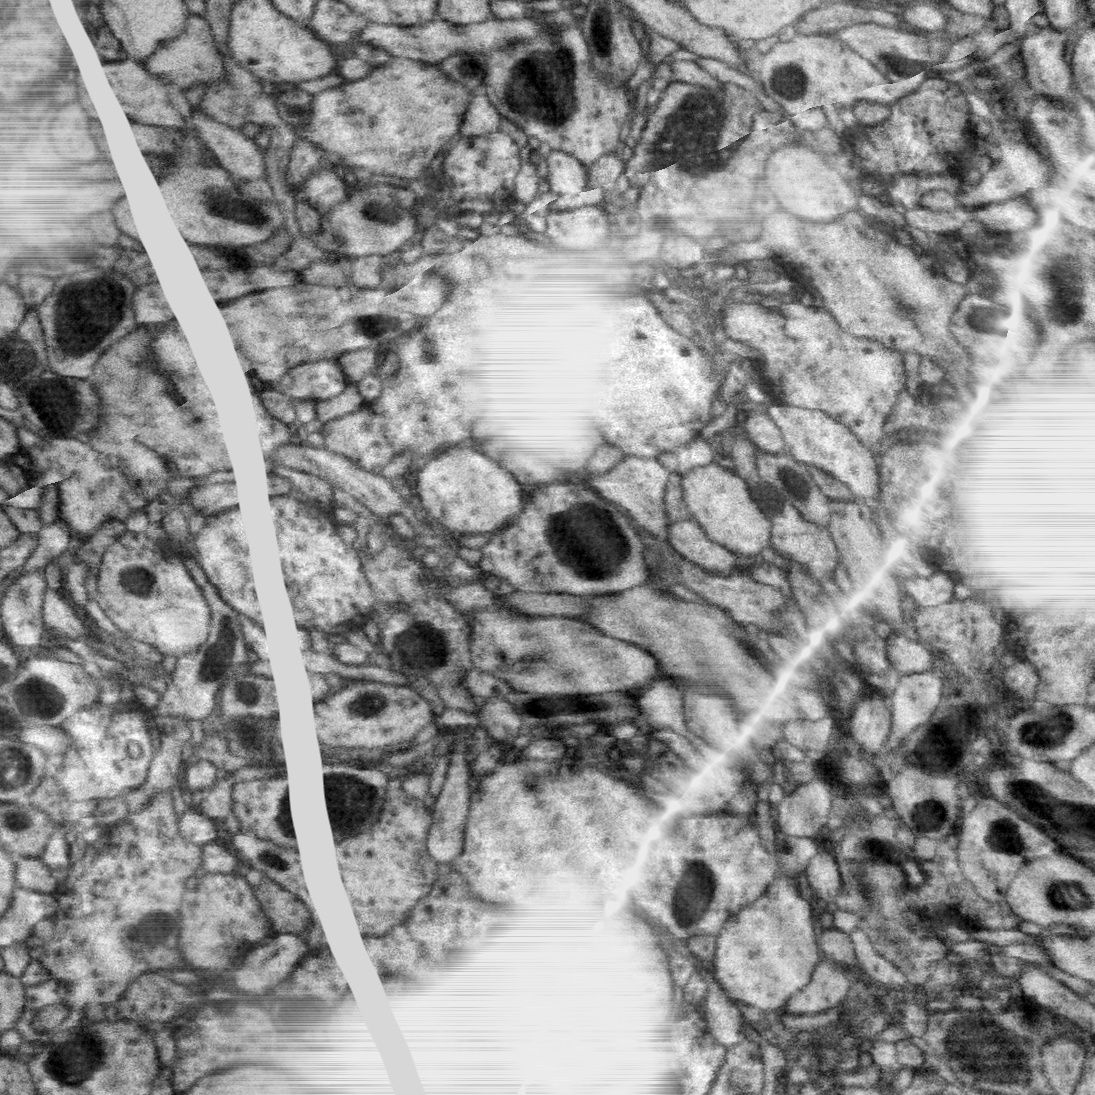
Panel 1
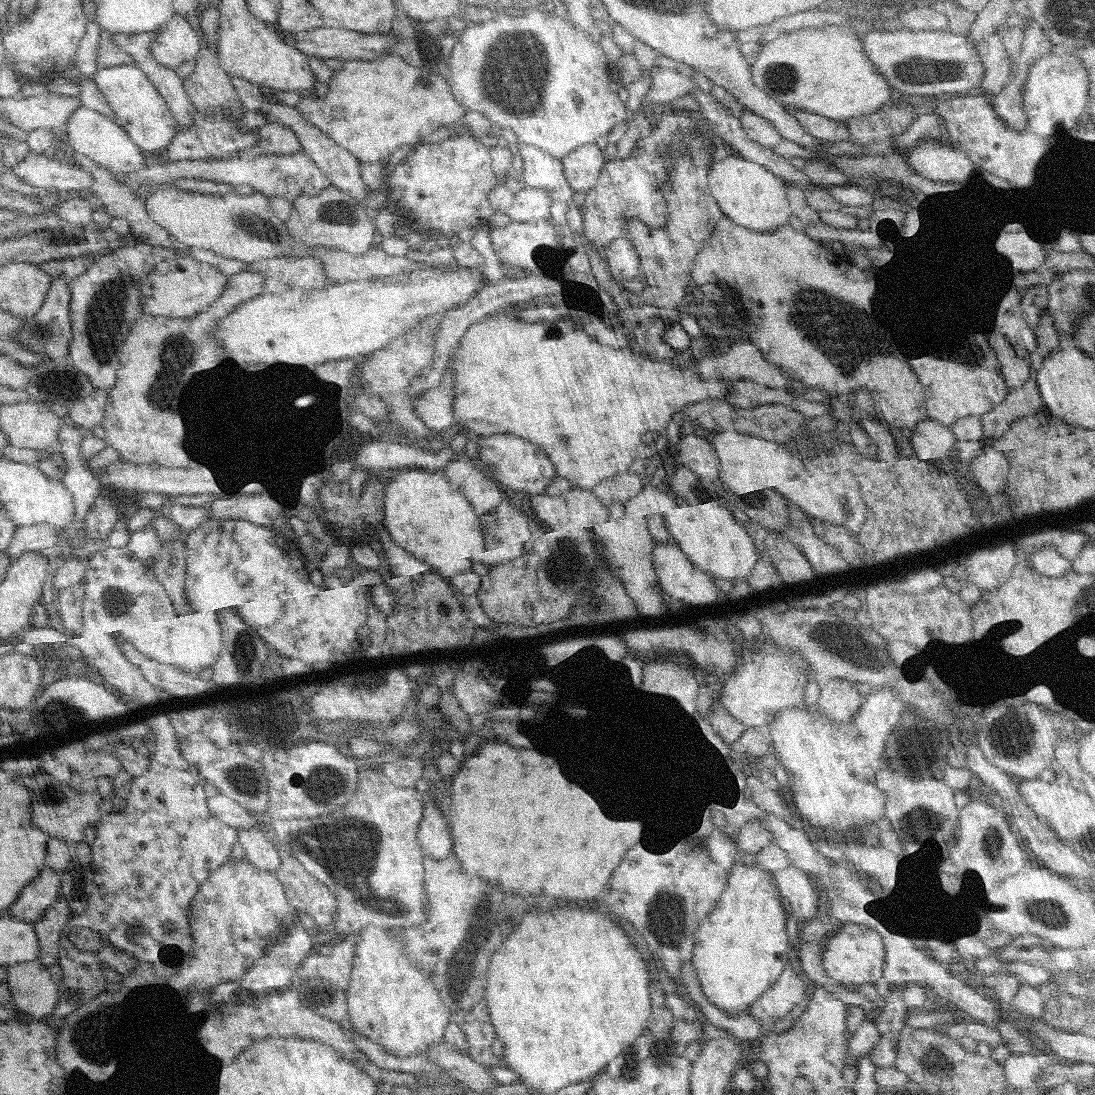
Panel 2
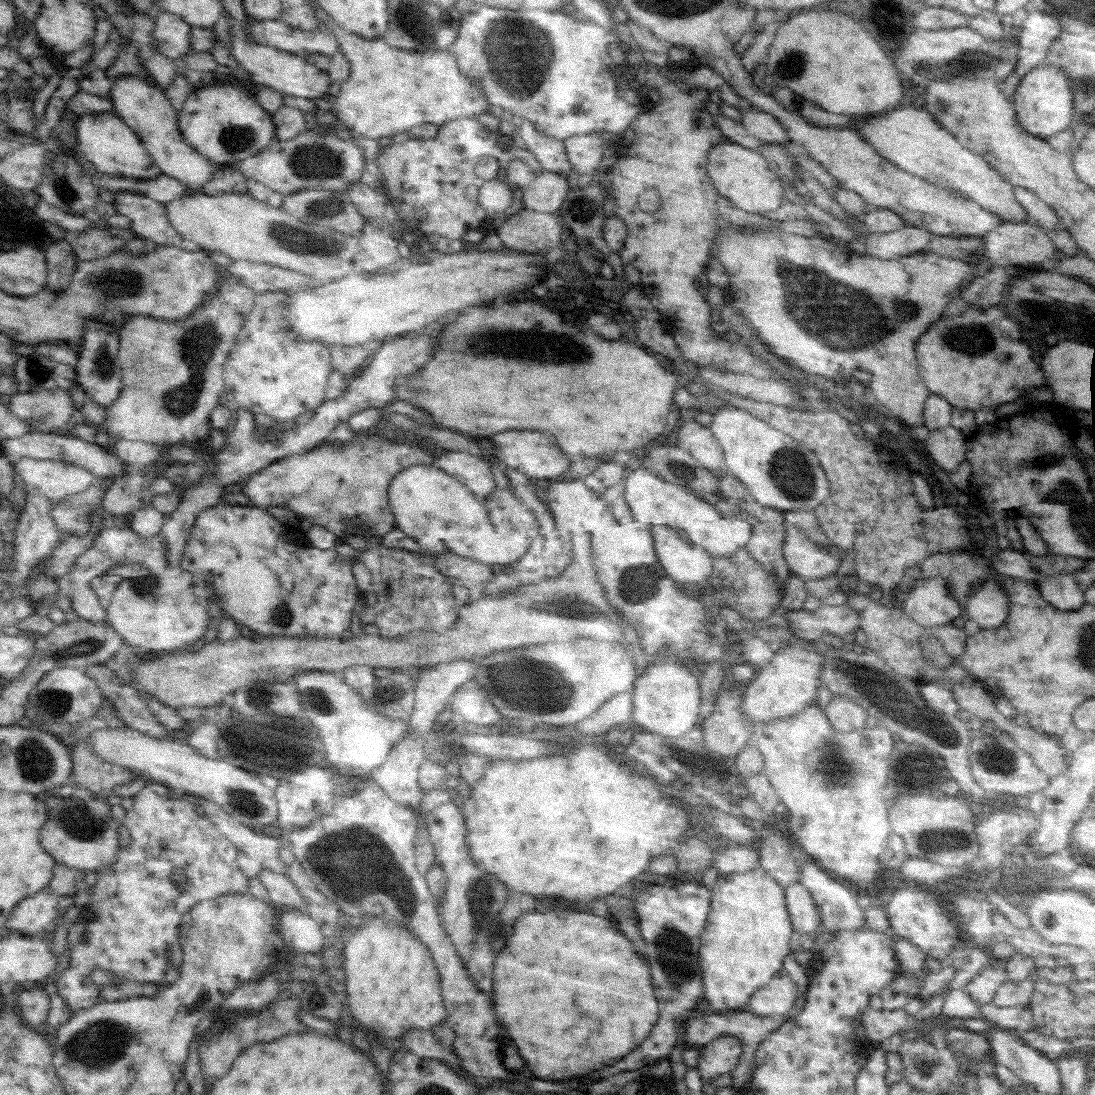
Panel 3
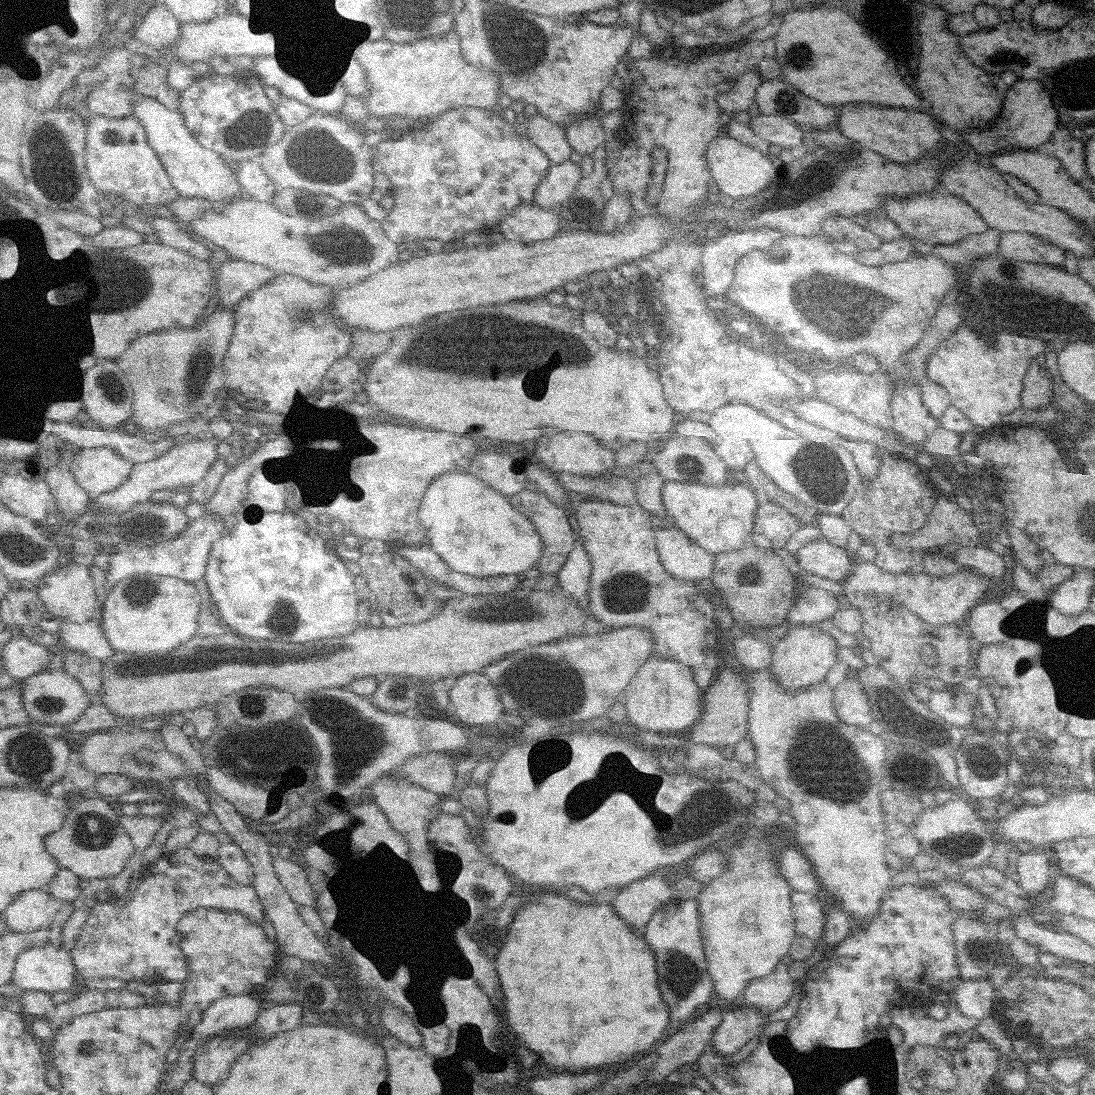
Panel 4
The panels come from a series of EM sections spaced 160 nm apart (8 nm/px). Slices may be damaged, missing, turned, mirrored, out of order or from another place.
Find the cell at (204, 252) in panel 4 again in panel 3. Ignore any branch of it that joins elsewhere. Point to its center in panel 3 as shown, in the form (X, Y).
(150, 220)

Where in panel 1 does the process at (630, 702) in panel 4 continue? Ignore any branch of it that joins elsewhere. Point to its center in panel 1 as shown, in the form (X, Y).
(712, 718)

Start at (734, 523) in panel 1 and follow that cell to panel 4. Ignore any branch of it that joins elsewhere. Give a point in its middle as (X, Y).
(720, 519)

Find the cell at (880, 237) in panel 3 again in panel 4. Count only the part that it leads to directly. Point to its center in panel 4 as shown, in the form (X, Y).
(895, 252)

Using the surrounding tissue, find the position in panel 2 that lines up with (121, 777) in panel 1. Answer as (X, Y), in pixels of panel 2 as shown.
(136, 748)

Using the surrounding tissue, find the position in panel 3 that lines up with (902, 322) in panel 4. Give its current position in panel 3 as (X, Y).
(900, 325)

